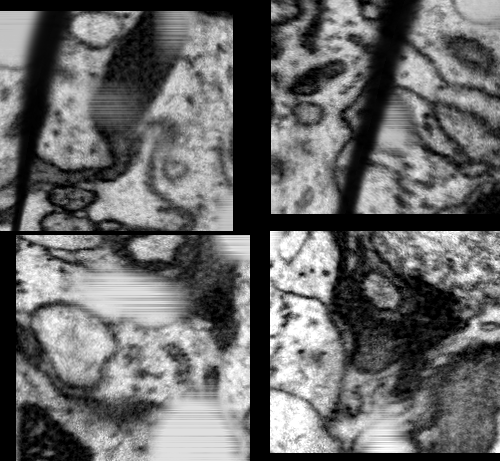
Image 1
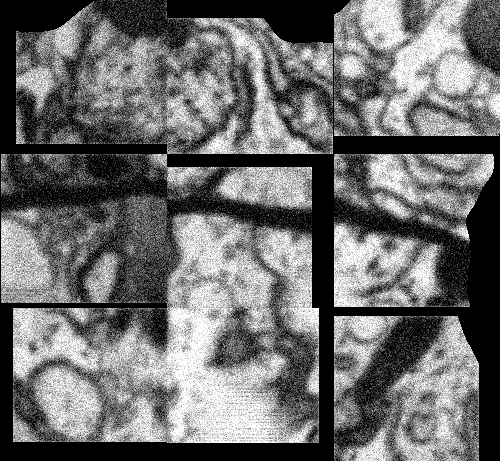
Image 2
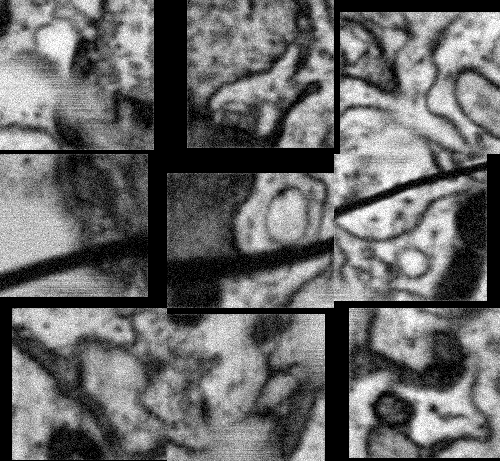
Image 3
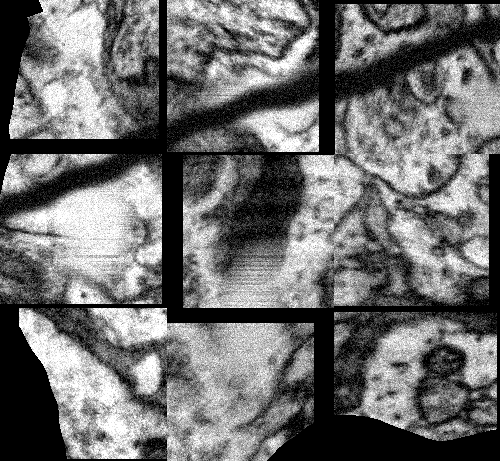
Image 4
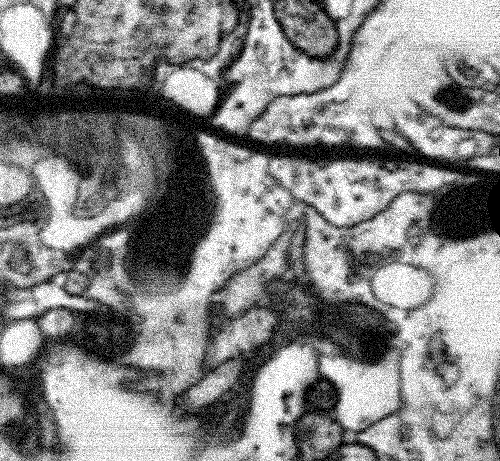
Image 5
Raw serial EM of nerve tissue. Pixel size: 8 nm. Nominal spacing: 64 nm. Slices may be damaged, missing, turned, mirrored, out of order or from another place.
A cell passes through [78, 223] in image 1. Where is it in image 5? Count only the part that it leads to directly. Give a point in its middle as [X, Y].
[315, 437]

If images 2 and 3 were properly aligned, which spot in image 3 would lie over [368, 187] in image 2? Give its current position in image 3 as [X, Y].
[428, 139]

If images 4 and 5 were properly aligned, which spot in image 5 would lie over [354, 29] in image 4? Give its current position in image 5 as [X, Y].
[265, 36]

